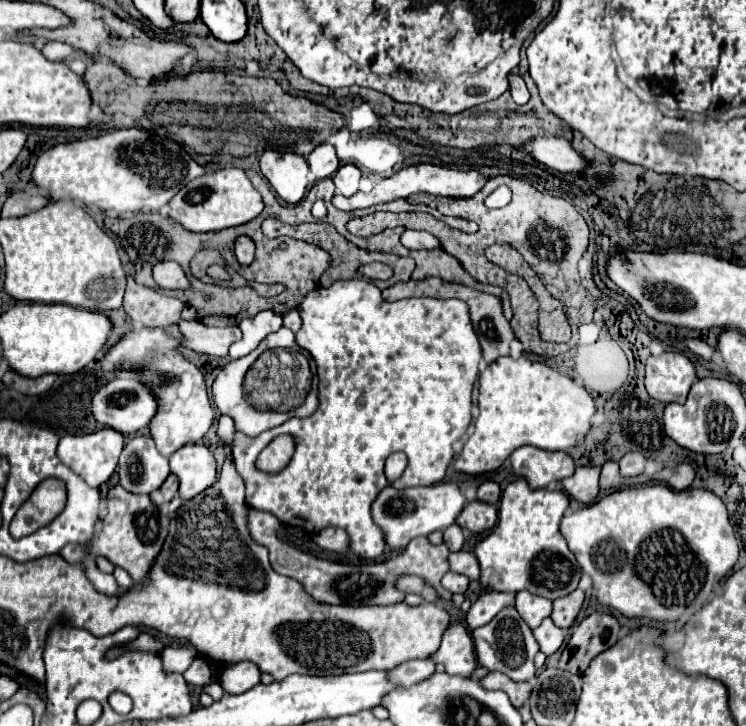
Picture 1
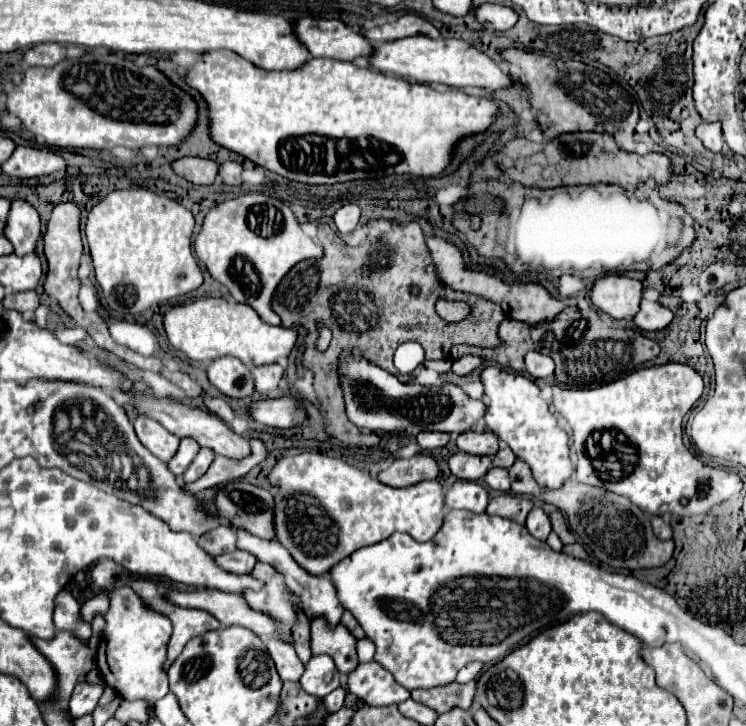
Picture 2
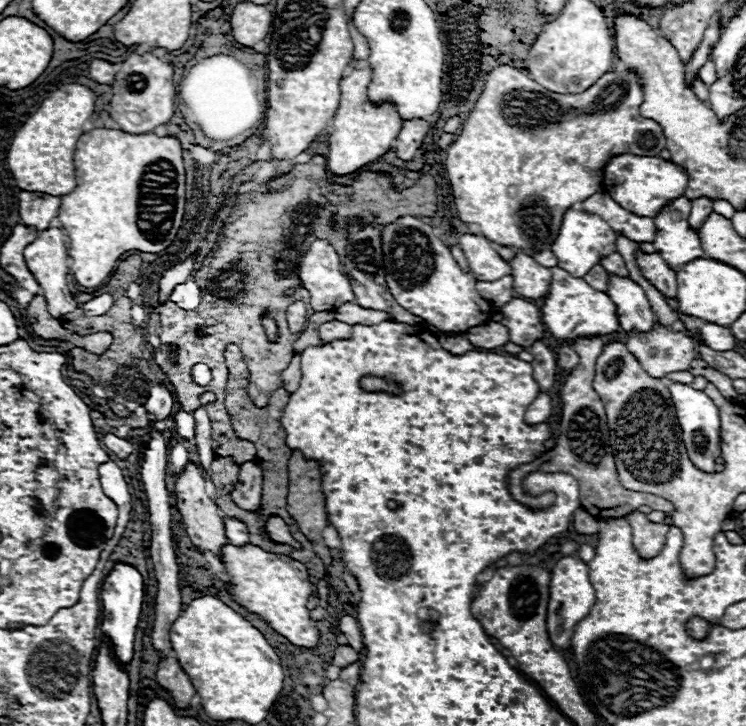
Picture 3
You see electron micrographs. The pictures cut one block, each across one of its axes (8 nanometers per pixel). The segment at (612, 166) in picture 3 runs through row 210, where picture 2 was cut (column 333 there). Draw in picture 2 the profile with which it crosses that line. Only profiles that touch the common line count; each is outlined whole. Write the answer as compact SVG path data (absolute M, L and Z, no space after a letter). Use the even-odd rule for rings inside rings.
M316 618L310 622L312 628L312 654L328 654L334 658L336 668L340 674L348 674L358 666L356 656L356 638L338 624L336 628L330 628L322 618Z

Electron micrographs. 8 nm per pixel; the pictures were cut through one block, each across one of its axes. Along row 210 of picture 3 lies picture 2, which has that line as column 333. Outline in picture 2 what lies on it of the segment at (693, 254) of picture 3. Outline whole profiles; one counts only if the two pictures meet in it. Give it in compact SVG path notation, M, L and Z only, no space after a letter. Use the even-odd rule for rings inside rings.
M326 654L312 656L310 662L306 664L306 672L300 678L300 684L308 694L322 700L324 696L328 696L328 692L332 692L340 686L340 672L336 670L334 660L330 656L326 656ZM328 672L332 674L330 682L326 682Z

